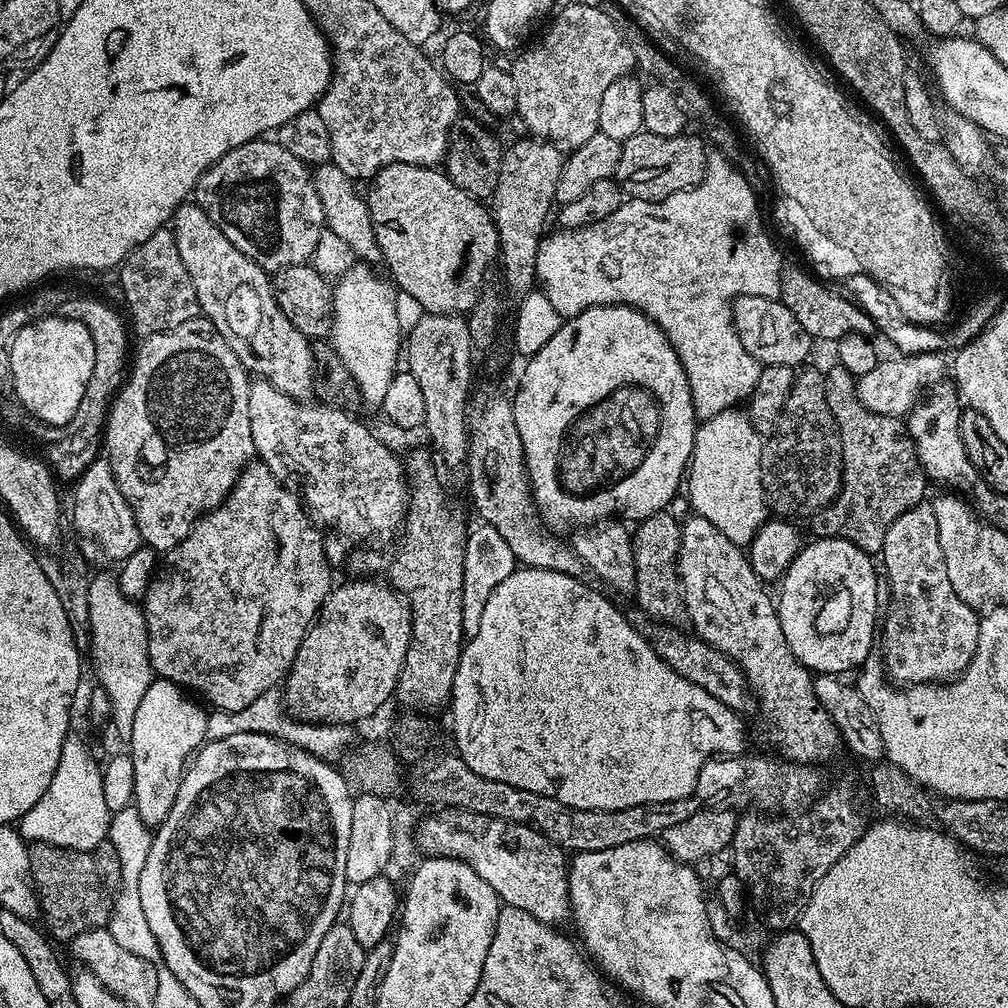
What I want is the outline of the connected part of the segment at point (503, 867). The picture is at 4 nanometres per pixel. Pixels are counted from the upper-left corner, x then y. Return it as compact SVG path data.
M444 808L437 816L428 816L419 821L416 826L416 847L425 857L445 856L451 860L460 860L482 882L486 882L496 893L501 901L509 908L526 910L526 914L534 914L538 922L560 926L563 920L569 919L572 907L568 897L568 866L569 857L565 849L559 848L550 842L536 828L529 824L515 824L506 822L502 818L494 818L486 814L474 814L461 808Z

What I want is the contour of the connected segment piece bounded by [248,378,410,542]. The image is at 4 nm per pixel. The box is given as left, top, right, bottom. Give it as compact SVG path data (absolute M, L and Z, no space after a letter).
M256 378L248 386L250 406L250 434L254 438L256 456L275 476L283 481L300 483L302 503L311 519L325 529L337 528L344 536L356 542L388 540L397 535L408 511L410 485L404 475L401 457L395 456L366 425L355 420L355 415L342 408L329 408L319 402L295 400L270 382Z

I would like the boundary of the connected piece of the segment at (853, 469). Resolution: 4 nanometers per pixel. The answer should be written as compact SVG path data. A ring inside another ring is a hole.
M833 366L824 372L826 386L826 406L830 406L830 414L834 414L836 428L840 432L842 442L842 462L844 463L844 477L840 483L840 492L820 512L810 518L813 537L829 536L842 538L846 542L854 542L863 552L880 554L884 551L886 530L890 530L892 523L909 508L921 503L925 499L924 487L929 487L930 481L920 465L918 450L908 433L908 425L901 417L874 414L862 406L856 393L857 377L850 374L850 370Z

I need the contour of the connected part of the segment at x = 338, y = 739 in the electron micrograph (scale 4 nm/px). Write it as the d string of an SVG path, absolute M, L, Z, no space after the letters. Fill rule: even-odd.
M279 687L266 690L266 694L258 694L250 706L233 712L213 711L206 722L207 739L230 738L230 734L266 734L276 740L284 740L296 748L306 750L311 756L320 760L335 760L334 758L347 753L353 747L352 739L357 729L346 724L311 724L309 720L297 720L288 713L284 706L284 697Z

